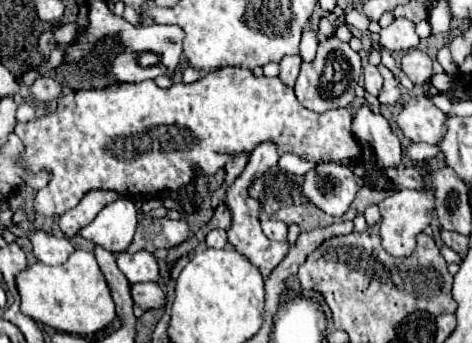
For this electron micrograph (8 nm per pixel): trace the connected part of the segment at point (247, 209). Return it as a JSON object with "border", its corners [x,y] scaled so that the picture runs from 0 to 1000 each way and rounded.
{"border":[[[538,437],[534,443],[534,461],[525,466],[525,484],[521,496],[483,542],[479,554],[479,601],[487,606],[487,624],[492,624],[492,665],[483,671],[483,711],[504,729],[521,758],[530,758],[559,810],[568,810],[576,799],[576,787],[597,764],[597,752],[606,746],[610,735],[610,711],[589,711],[589,706],[576,706],[564,694],[564,682],[555,676],[551,665],[551,641],[547,641],[547,618],[551,618],[551,589],[530,577],[525,566],[525,542],[534,536],[538,519],[555,513],[564,496],[559,490],[572,490],[572,443],[568,437]]]}

